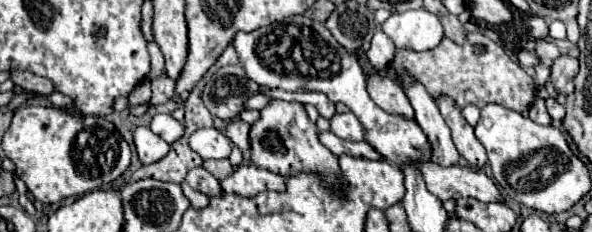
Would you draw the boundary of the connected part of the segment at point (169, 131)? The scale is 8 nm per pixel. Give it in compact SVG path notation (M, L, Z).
M156 114L150 122L150 130L168 144L176 142L184 134L184 126L178 120L174 120L170 114Z

